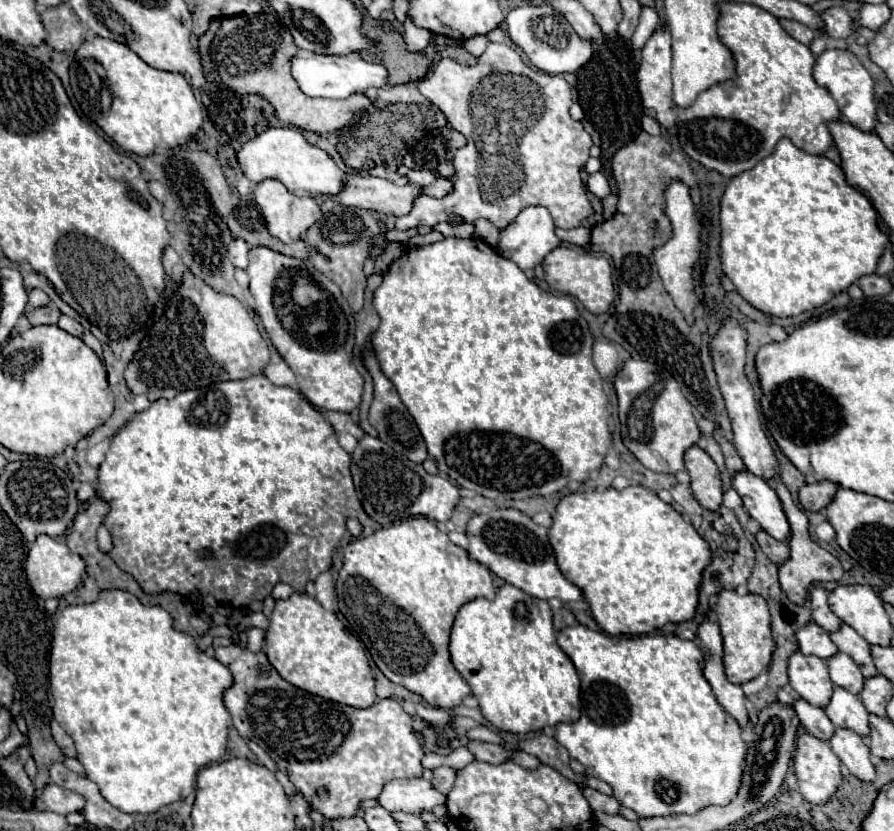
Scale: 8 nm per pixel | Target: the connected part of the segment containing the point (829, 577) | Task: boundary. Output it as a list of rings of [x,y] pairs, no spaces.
[[[772,477],[772,487],[782,503],[782,509],[786,513],[786,519],[790,523],[790,539],[788,539],[788,547],[790,547],[790,557],[788,561],[784,561],[780,567],[778,567],[778,575],[780,575],[780,585],[784,589],[784,593],[788,595],[788,599],[792,599],[792,603],[802,603],[808,595],[808,587],[816,581],[838,581],[842,577],[842,565],[840,561],[830,555],[828,551],[824,551],[820,545],[816,545],[812,539],[810,539],[810,531],[808,531],[808,519],[804,515],[802,509],[796,507],[796,503],[792,501],[792,495],[790,491],[786,489],[786,485],[782,483],[780,477]]]

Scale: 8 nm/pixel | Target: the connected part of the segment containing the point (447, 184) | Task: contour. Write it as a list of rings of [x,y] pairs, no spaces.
[[[452,176],[443,179],[438,178],[430,186],[425,187],[424,192],[427,195],[442,198],[452,191]]]

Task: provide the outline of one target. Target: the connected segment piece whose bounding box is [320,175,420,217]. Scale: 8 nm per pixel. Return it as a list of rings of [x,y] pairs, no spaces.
[[[348,175],[342,181],[340,193],[328,197],[320,195],[320,199],[336,199],[340,205],[354,205],[360,209],[370,209],[376,213],[386,215],[406,215],[412,209],[412,201],[420,195],[420,187],[416,185],[402,185],[396,187],[394,183],[378,177],[362,177],[362,175]]]

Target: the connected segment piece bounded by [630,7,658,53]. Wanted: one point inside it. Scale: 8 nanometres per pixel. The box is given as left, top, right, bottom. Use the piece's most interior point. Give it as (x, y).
(648, 20)

